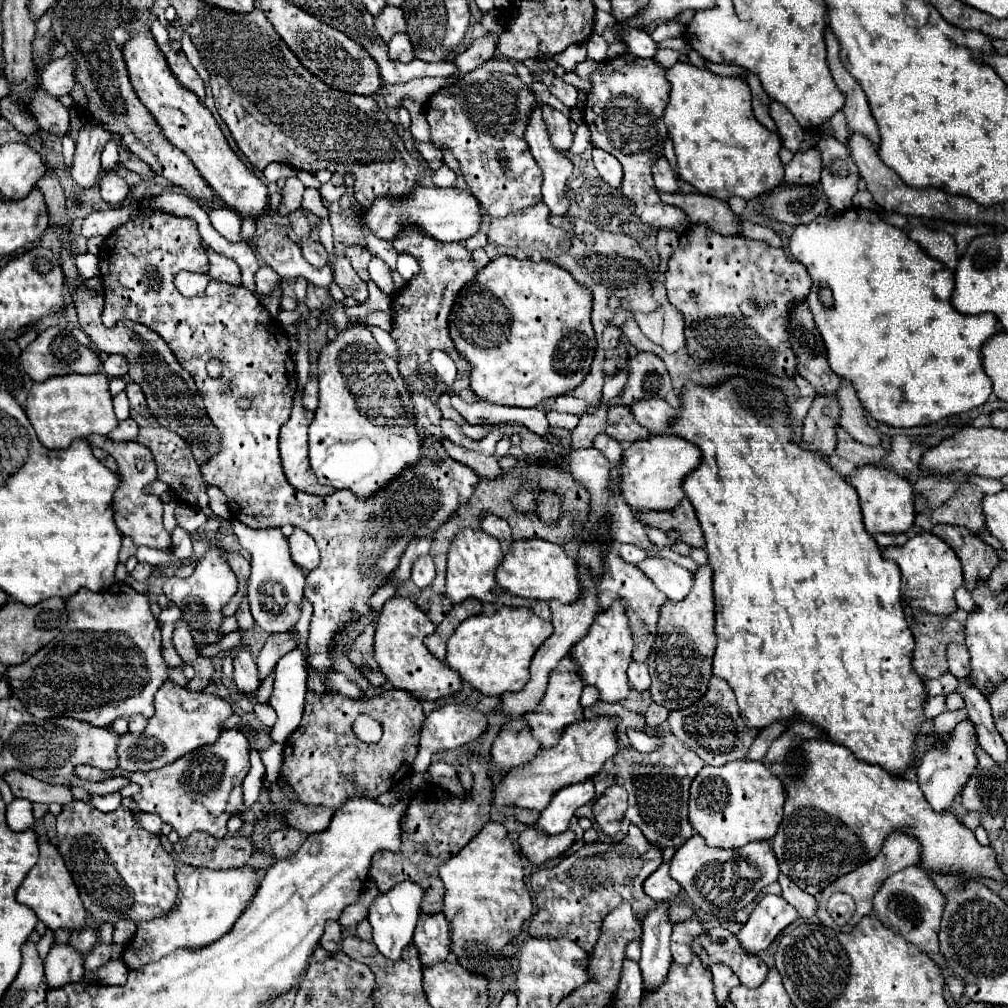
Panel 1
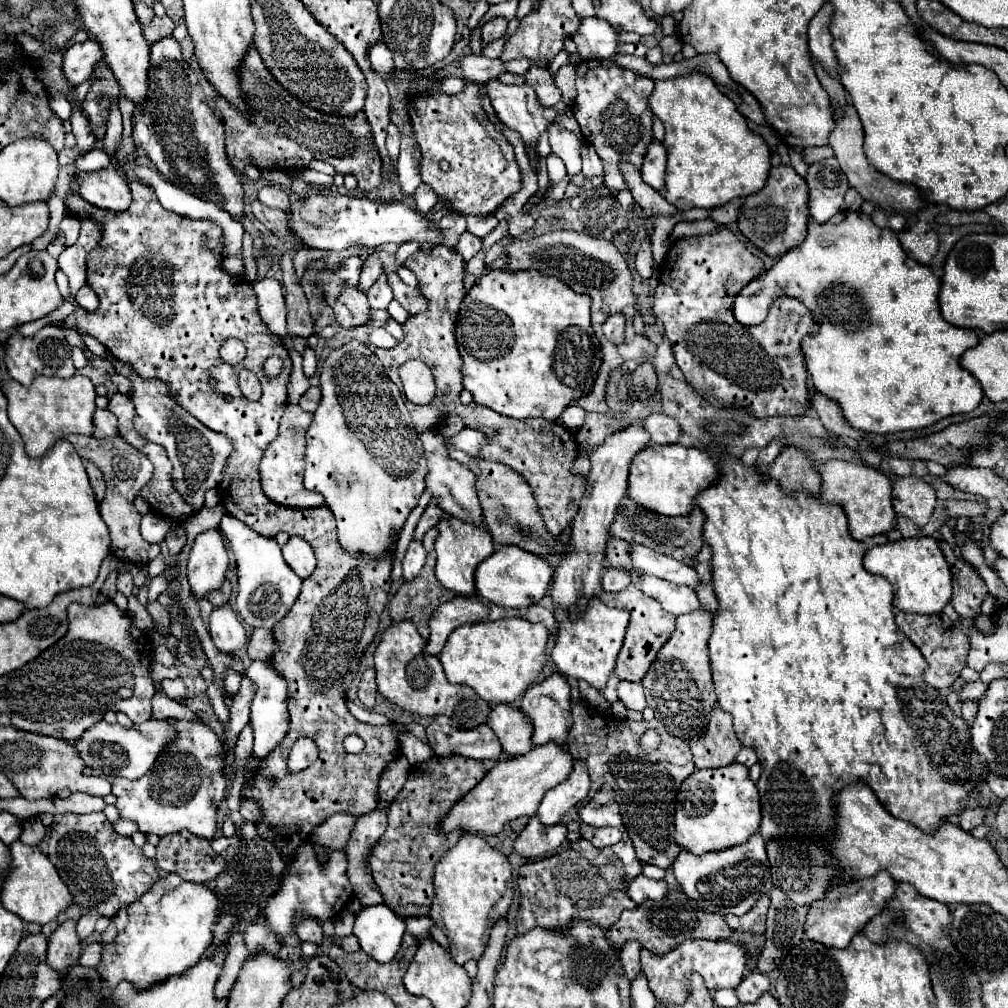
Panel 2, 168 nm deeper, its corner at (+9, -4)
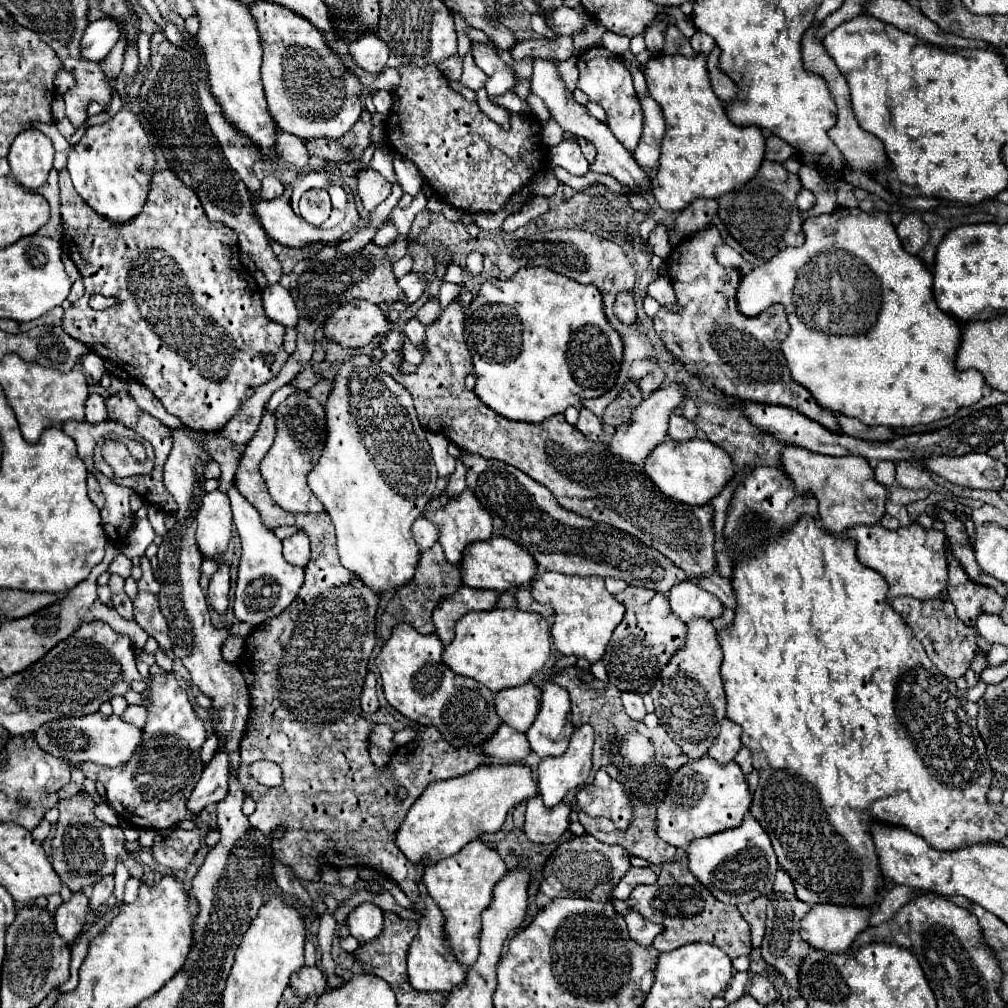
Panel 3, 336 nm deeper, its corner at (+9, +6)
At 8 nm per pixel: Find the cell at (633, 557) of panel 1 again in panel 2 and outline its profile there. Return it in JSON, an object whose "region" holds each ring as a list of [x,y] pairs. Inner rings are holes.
{"region":[[[606,569],[606,573],[602,575],[602,589],[608,593],[620,593],[624,591],[624,587],[630,585],[630,575],[622,569]]]}

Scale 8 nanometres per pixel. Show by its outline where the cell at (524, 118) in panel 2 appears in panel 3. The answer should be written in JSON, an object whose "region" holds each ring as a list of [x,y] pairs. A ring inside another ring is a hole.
{"region":[[[472,43],[472,55],[474,55],[474,63],[488,75],[488,83],[486,83],[488,97],[498,97],[508,91],[514,93],[516,73],[498,57],[498,53],[492,47]]]}

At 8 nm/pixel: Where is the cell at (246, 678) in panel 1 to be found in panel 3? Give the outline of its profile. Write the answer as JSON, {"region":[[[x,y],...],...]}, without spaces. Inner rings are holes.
{"region":[[[220,563],[220,569],[210,581],[208,587],[208,601],[214,607],[218,615],[226,615],[228,611],[228,593],[230,593],[230,575],[228,575],[228,565]]]}

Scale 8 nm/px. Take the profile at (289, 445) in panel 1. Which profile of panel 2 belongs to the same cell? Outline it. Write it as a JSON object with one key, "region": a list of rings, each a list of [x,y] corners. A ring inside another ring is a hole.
{"region":[[[286,405],[286,411],[280,419],[278,439],[270,443],[260,463],[260,483],[264,495],[276,505],[284,505],[290,509],[314,509],[322,507],[324,499],[320,493],[312,493],[304,489],[304,447],[306,447],[306,431],[312,423],[312,415],[302,411],[298,405]]]}

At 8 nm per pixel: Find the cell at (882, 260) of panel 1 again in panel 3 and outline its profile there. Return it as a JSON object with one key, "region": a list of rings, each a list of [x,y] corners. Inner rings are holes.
{"region":[[[836,207],[832,213],[826,215],[816,215],[816,217],[808,217],[802,225],[806,241],[802,247],[788,247],[782,249],[776,257],[772,257],[770,261],[754,267],[748,275],[742,277],[740,287],[738,287],[738,309],[742,315],[746,317],[754,317],[760,315],[764,309],[768,309],[768,305],[774,303],[782,303],[784,307],[788,307],[788,321],[790,321],[790,333],[786,337],[786,341],[782,343],[782,353],[788,361],[788,369],[792,373],[792,379],[800,385],[804,385],[820,405],[824,405],[826,409],[834,411],[834,413],[842,413],[848,417],[856,417],[858,421],[866,423],[866,425],[884,425],[884,427],[914,427],[914,425],[926,425],[932,421],[938,421],[942,417],[950,417],[954,415],[960,407],[972,406],[983,396],[984,377],[980,371],[976,369],[966,369],[966,371],[958,371],[954,367],[954,359],[960,347],[960,339],[962,339],[962,331],[960,325],[956,323],[954,317],[948,317],[944,311],[938,309],[934,297],[932,297],[932,273],[928,271],[928,267],[916,257],[910,255],[908,251],[904,251],[896,229],[890,221],[890,217],[884,211],[860,211],[860,209],[846,209],[846,207]]]}

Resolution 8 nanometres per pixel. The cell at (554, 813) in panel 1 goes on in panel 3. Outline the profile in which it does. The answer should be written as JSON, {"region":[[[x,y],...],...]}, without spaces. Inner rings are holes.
{"region":[[[582,725],[578,729],[574,729],[572,739],[570,739],[570,747],[564,755],[560,757],[546,757],[540,761],[538,771],[536,771],[536,779],[538,779],[538,787],[540,787],[540,797],[544,801],[546,807],[554,807],[558,805],[566,793],[574,787],[584,787],[586,779],[590,775],[592,769],[592,743],[594,743],[594,731],[590,725]]]}

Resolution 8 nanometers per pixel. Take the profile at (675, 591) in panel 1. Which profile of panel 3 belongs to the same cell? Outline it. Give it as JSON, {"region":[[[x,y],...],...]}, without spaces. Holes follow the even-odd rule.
{"region":[[[690,581],[676,583],[668,591],[668,603],[674,615],[678,615],[684,623],[688,623],[692,617],[704,617],[714,619],[722,613],[722,603],[716,595],[692,585]]]}

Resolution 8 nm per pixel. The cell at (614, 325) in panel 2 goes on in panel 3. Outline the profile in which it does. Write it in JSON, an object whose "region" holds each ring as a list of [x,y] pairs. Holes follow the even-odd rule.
{"region":[[[620,293],[614,303],[614,313],[624,325],[636,323],[636,305],[634,305],[634,295],[632,293]]]}

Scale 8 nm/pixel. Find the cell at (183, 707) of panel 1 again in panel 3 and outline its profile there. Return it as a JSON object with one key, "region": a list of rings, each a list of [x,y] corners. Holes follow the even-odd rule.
{"region":[[[92,713],[86,717],[60,719],[60,721],[42,725],[34,733],[34,737],[38,745],[42,745],[42,749],[46,749],[48,753],[56,757],[64,757],[72,765],[92,761],[104,767],[120,767],[120,765],[126,765],[134,757],[138,745],[142,743],[142,729],[138,729],[134,723],[124,721],[118,715],[102,717],[102,713]]]}

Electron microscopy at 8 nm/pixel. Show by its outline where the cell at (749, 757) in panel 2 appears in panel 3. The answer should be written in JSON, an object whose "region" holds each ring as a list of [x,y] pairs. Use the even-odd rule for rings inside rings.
{"region":[[[742,747],[742,749],[738,751],[738,755],[734,757],[734,761],[742,767],[742,771],[744,771],[746,775],[752,771],[752,755],[750,755],[750,749]]]}

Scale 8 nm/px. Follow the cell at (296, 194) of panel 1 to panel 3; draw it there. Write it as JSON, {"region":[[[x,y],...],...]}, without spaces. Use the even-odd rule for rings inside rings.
{"region":[[[268,175],[262,179],[262,191],[260,191],[262,199],[276,199],[282,193],[284,193],[284,185],[274,175]]]}

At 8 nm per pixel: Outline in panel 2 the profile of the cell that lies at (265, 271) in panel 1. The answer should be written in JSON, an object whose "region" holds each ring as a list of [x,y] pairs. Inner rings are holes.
{"region":[[[260,279],[252,283],[258,297],[258,311],[262,321],[268,325],[274,335],[286,335],[286,303],[282,285],[276,279]]]}

